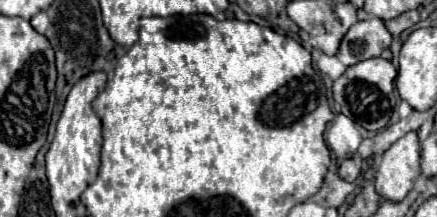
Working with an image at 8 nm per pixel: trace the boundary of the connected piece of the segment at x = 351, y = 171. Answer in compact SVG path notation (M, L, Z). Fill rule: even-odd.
M344 159L344 161L340 163L338 175L340 175L344 181L356 181L356 179L360 177L360 167L358 167L356 161L352 161L352 159Z

